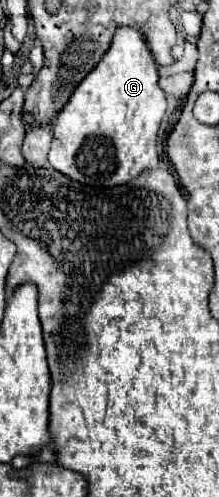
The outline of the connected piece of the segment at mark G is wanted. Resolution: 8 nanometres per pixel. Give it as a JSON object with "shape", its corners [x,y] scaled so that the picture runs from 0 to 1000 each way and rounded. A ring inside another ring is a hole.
{"shape":[[[534,54],[498,103],[461,115],[443,135],[342,175],[315,207],[260,227],[242,252],[242,288],[224,304],[224,328],[288,352],[425,376],[516,376],[616,360],[653,340],[726,336],[726,312],[708,304],[708,276],[726,247],[753,231],[763,203],[726,175],[726,131],[708,127],[680,87],[644,74],[644,62],[589,54]]]}

